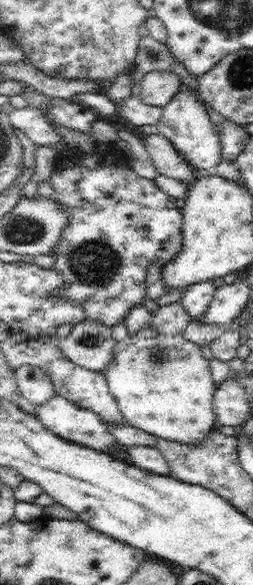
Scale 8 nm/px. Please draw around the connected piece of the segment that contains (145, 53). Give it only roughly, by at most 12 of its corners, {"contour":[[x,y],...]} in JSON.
{"contour":[[152,35],[143,38],[135,70],[142,82],[153,71],[171,70],[175,54]]}

